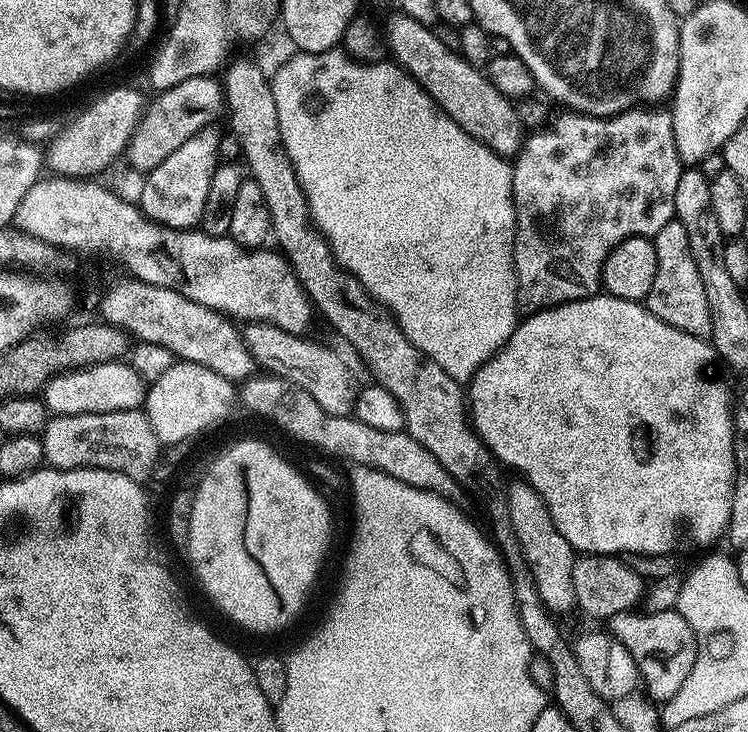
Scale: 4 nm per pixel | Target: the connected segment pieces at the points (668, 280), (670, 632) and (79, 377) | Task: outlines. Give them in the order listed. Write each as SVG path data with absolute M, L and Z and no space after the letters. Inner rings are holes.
M675 218L666 222L666 226L658 230L654 243L658 254L658 274L654 274L654 286L650 286L650 294L646 301L648 311L662 318L662 322L686 334L701 338L711 337L714 321L710 318L710 304L706 298L702 277L691 258L686 226Z
M636 610L619 612L608 617L606 628L622 642L622 646L626 646L630 658L634 658L642 688L645 688L643 691L653 701L672 700L685 691L696 661L696 640L690 623L682 618L682 614L675 610L662 614L641 614Z
M131 363L99 364L81 368L79 372L65 372L63 376L53 376L43 390L42 399L49 413L57 416L106 414L140 408L146 399L146 382L133 370Z

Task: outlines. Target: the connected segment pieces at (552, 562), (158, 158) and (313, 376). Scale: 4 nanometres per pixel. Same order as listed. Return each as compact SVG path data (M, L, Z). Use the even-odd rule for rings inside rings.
M526 482L512 484L506 491L508 501L508 517L516 535L516 542L524 561L528 564L528 571L532 573L538 594L542 598L545 608L553 614L573 611L576 608L574 594L574 578L572 566L574 550L562 534L558 534L558 526L554 526L554 518L550 518L550 510L544 499Z
M199 74L178 82L178 86L157 91L155 95L153 100L147 101L140 122L126 147L128 164L139 174L153 172L163 160L174 154L174 150L178 150L178 146L182 146L182 142L186 142L186 138L207 127L219 112L221 115L226 104L221 81Z
M252 322L243 329L242 335L244 345L259 367L261 364L264 368L273 368L277 377L283 378L289 385L306 390L306 394L310 394L310 398L314 398L322 410L339 416L353 415L358 383L352 377L347 362L334 349L316 340L307 340L307 335L282 330L277 324Z

